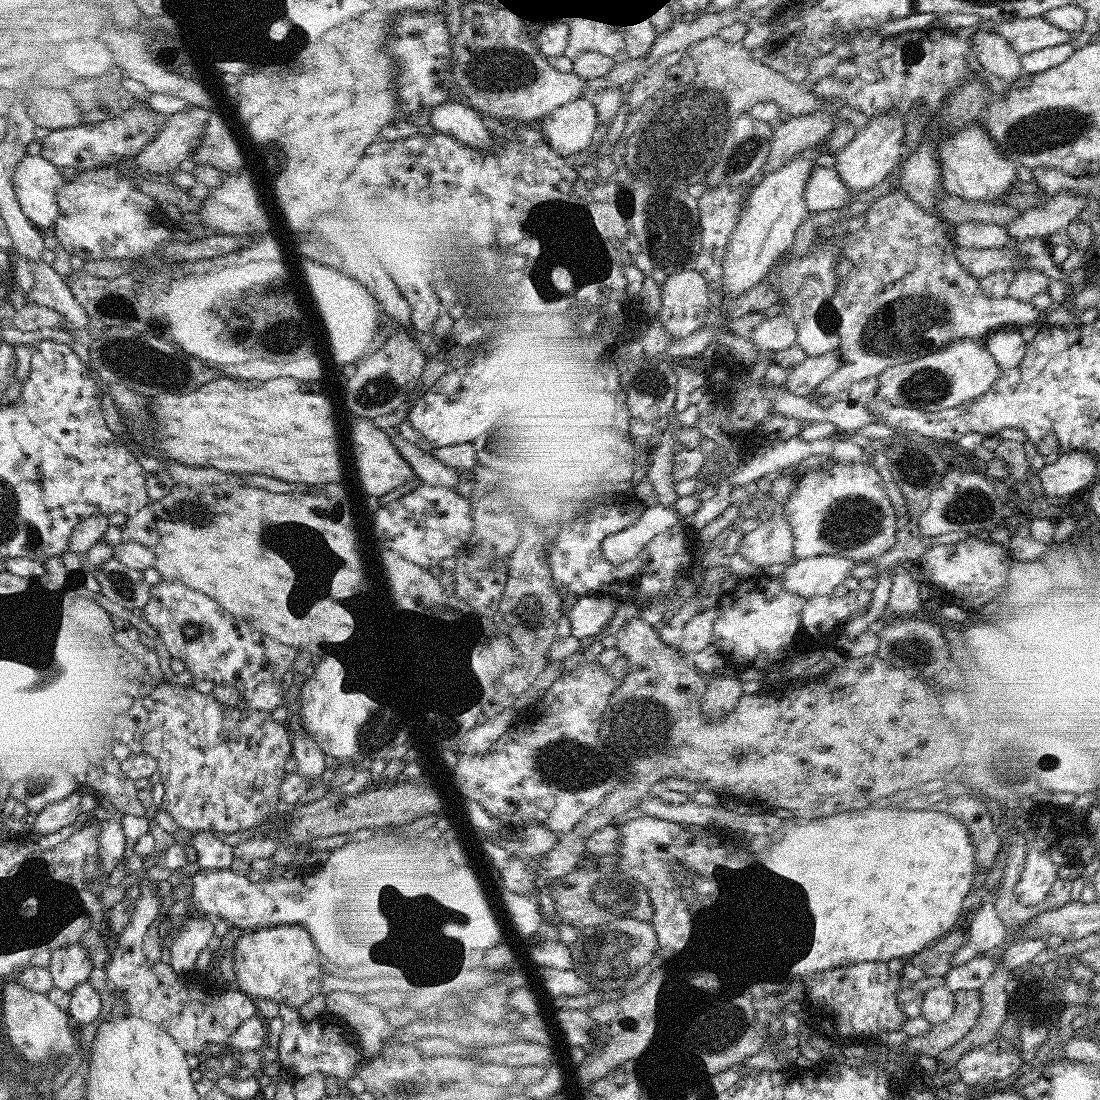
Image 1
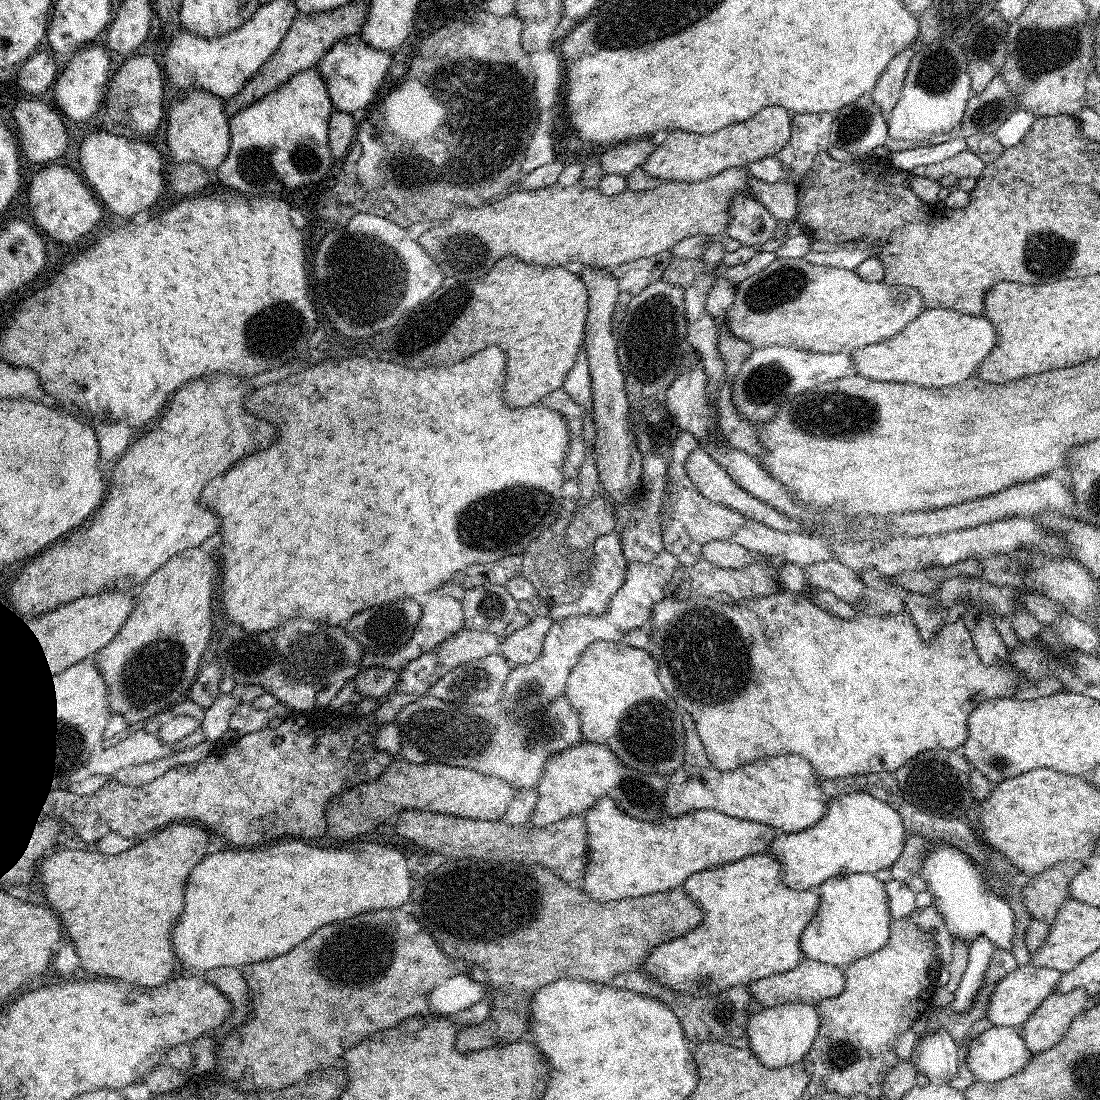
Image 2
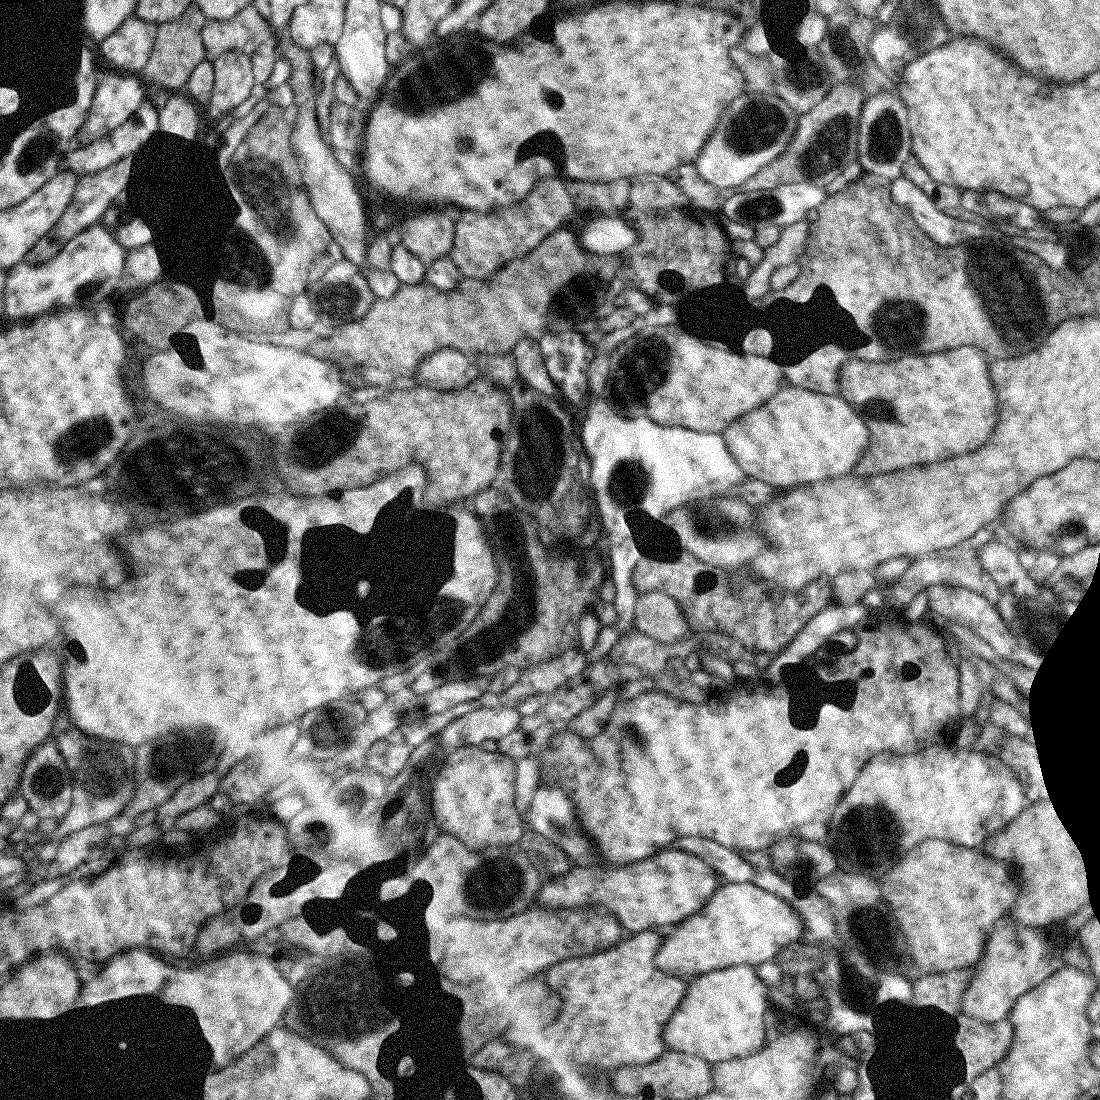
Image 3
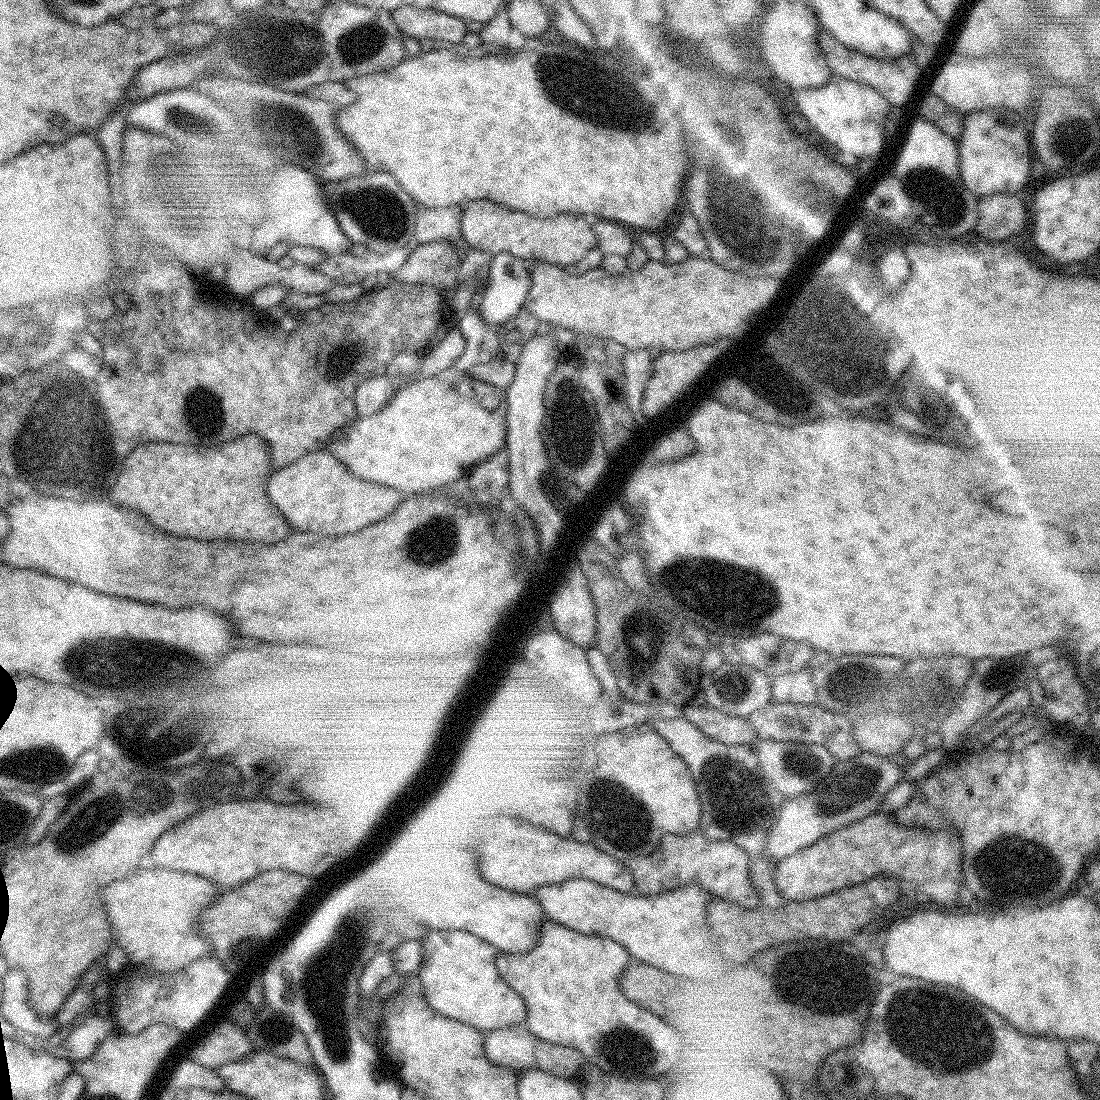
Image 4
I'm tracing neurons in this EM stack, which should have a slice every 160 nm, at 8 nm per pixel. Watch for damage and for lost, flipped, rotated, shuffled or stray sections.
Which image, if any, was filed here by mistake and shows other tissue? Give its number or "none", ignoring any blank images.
1

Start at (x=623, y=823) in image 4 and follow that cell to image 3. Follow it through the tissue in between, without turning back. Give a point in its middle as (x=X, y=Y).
(x=472, y=798)

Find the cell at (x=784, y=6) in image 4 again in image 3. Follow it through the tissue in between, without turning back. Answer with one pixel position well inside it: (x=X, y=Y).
(x=178, y=124)

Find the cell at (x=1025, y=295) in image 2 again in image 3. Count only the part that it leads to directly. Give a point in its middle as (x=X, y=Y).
(x=933, y=407)

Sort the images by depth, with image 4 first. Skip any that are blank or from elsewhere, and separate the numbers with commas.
4, 2, 3

